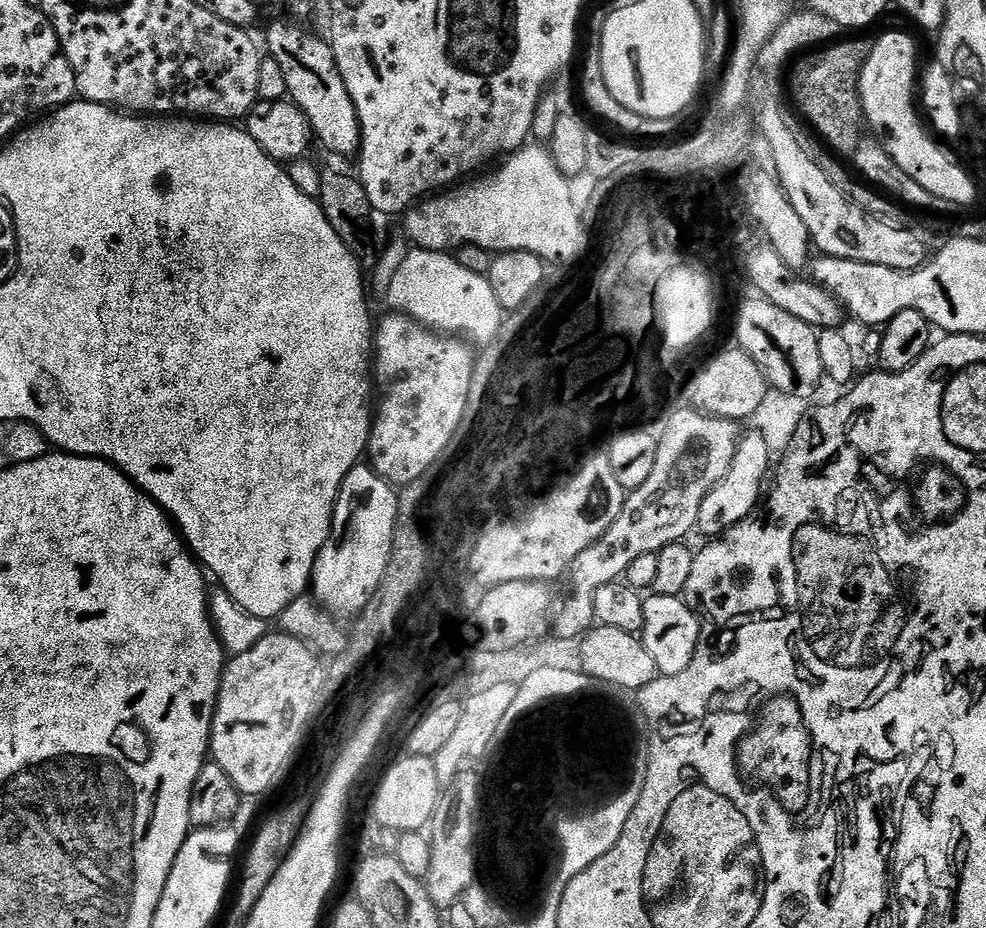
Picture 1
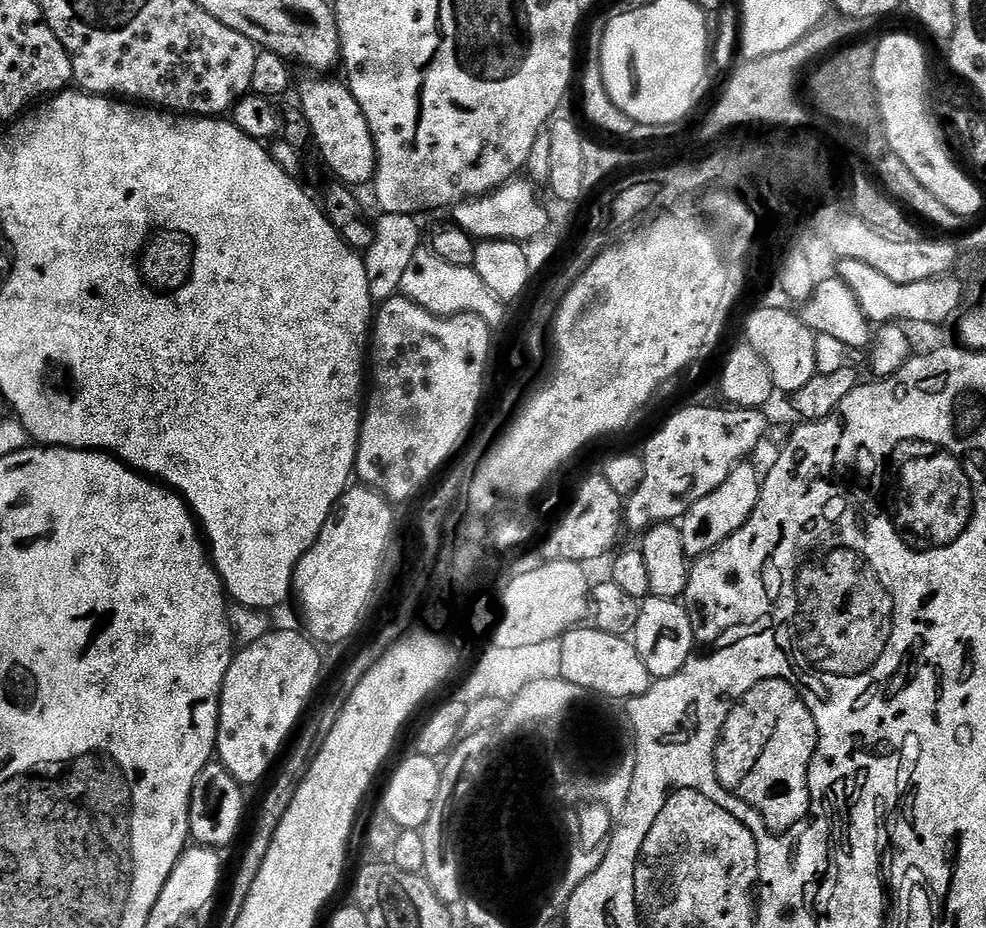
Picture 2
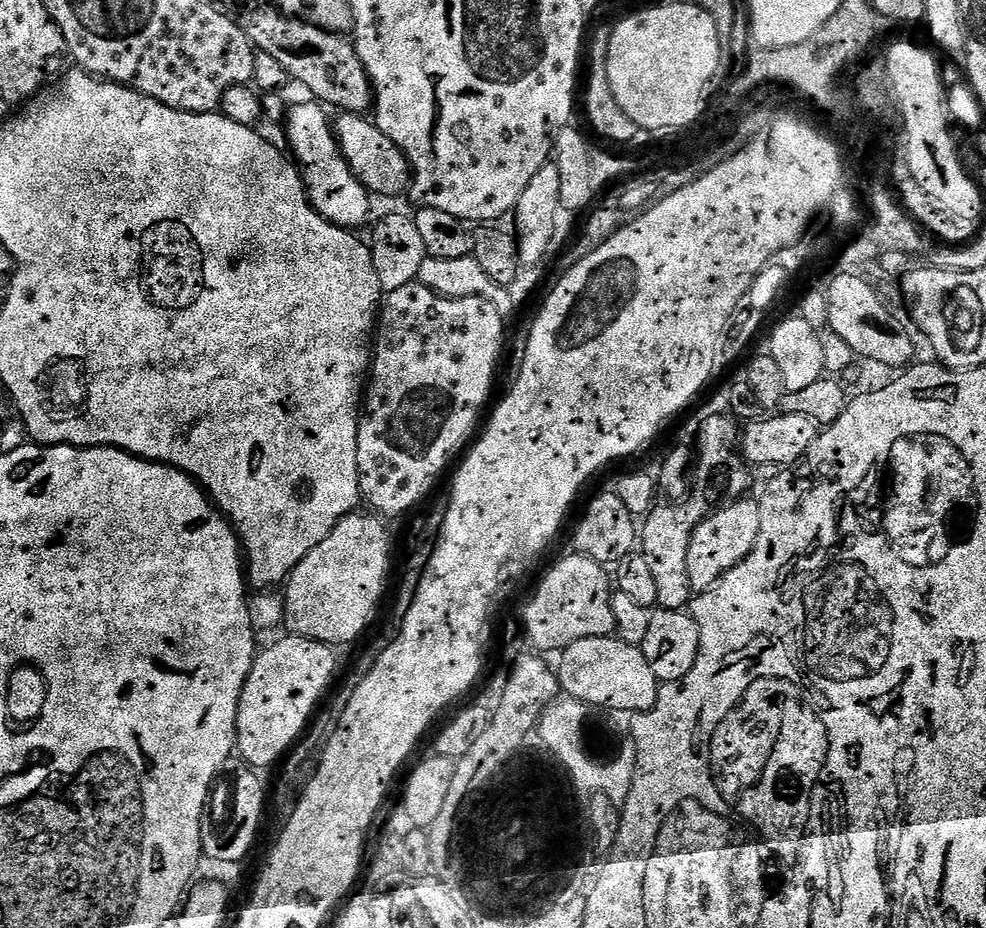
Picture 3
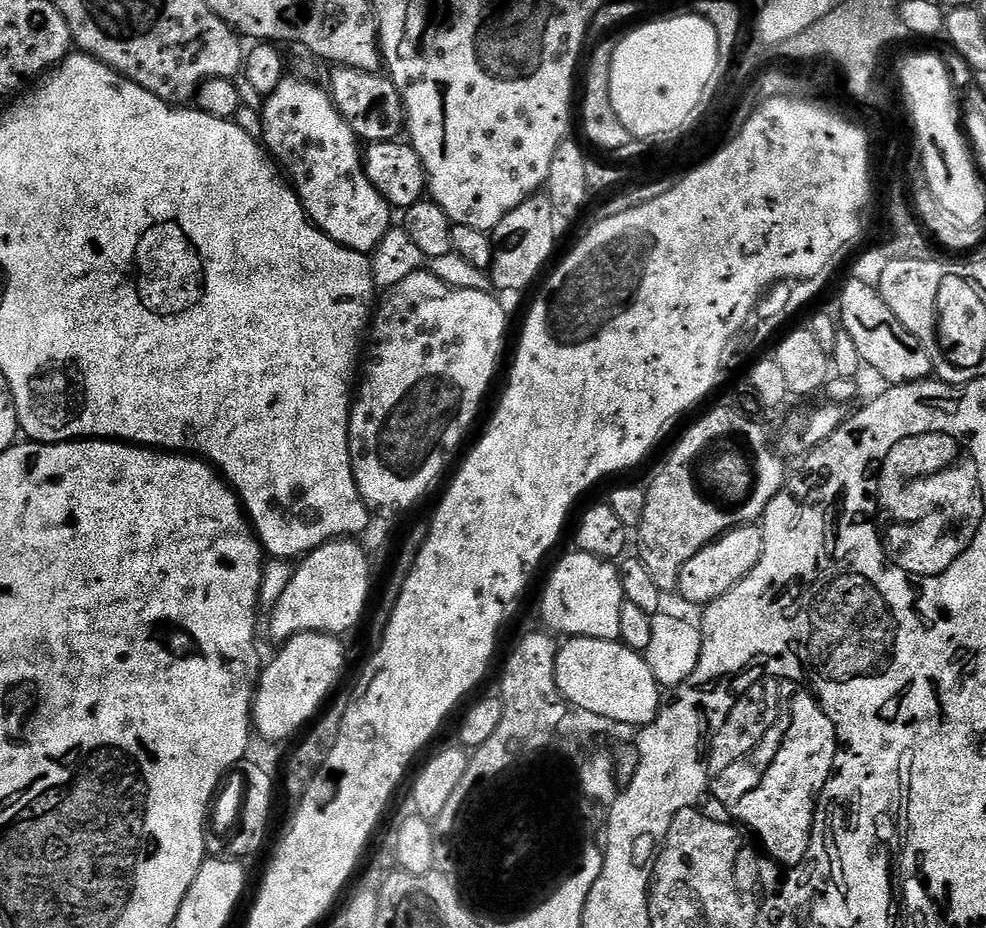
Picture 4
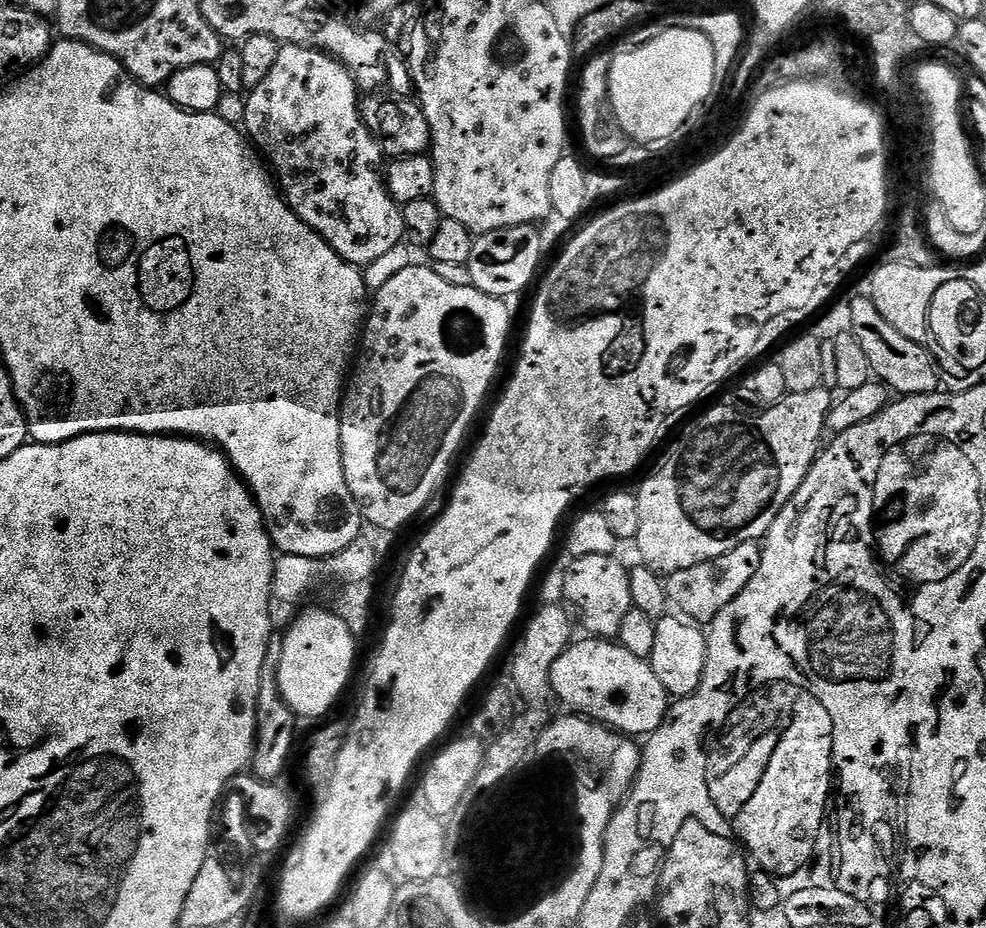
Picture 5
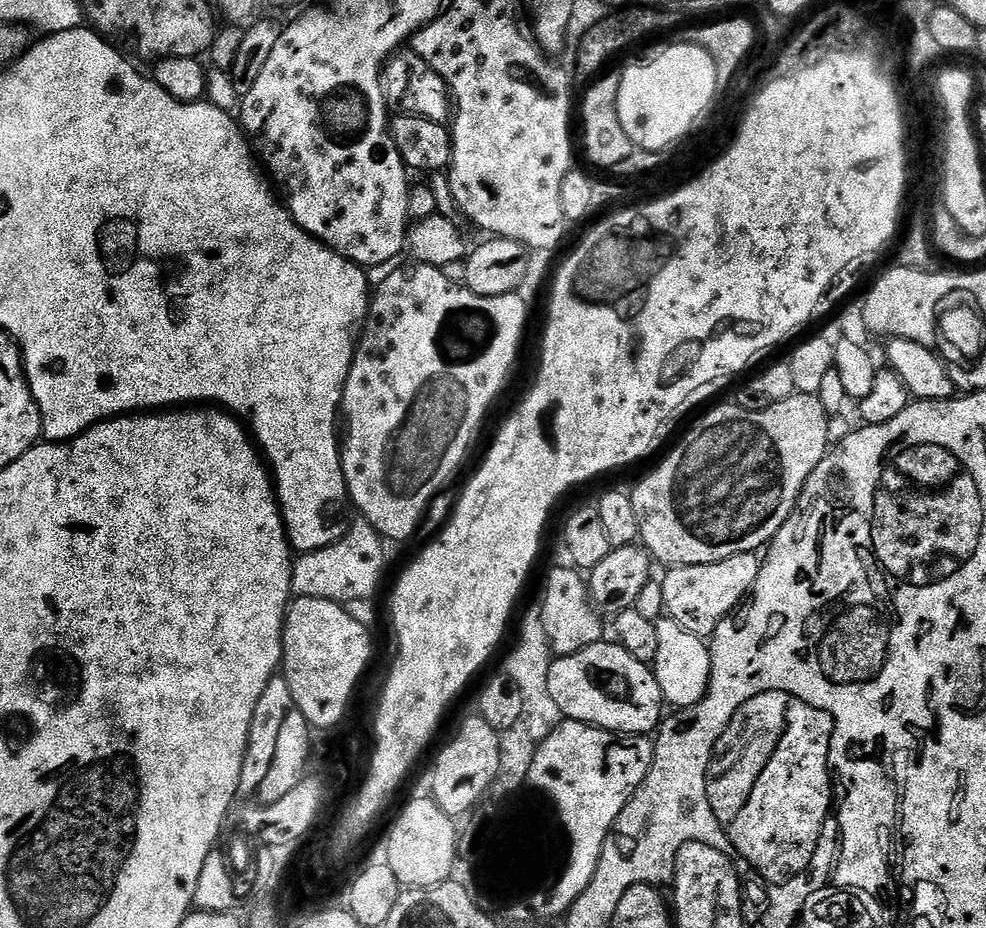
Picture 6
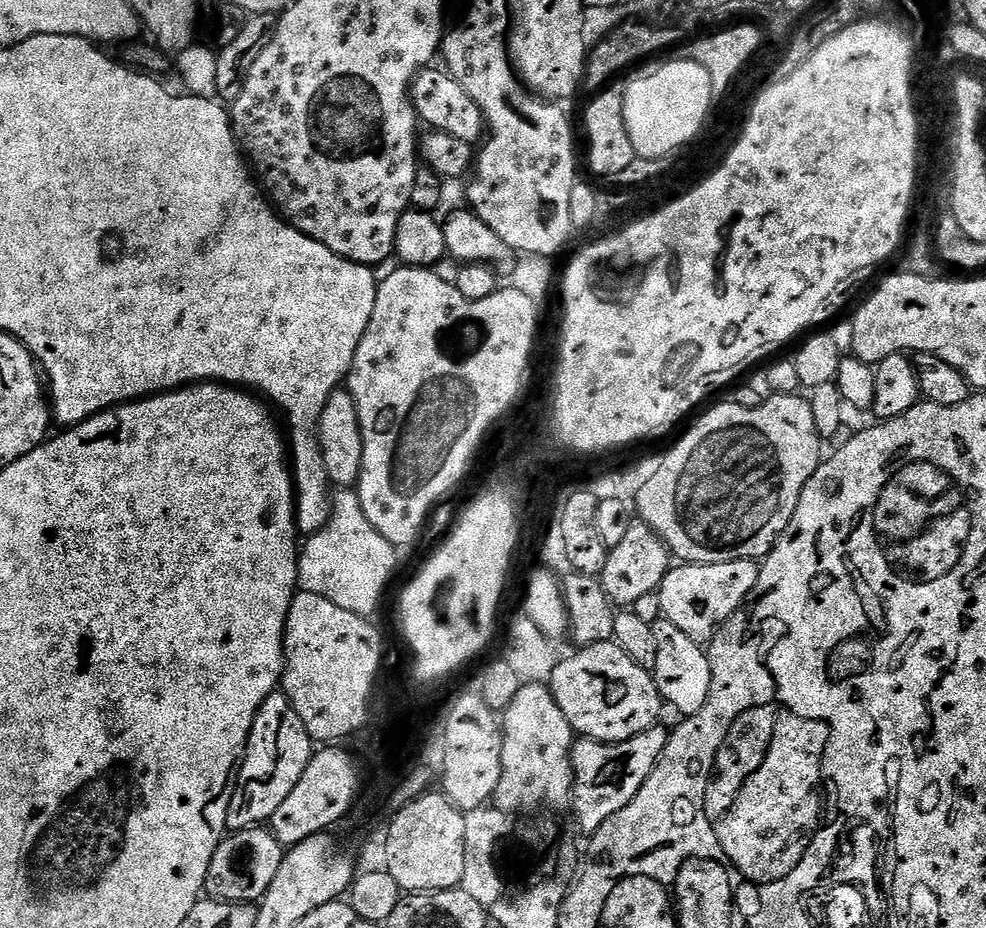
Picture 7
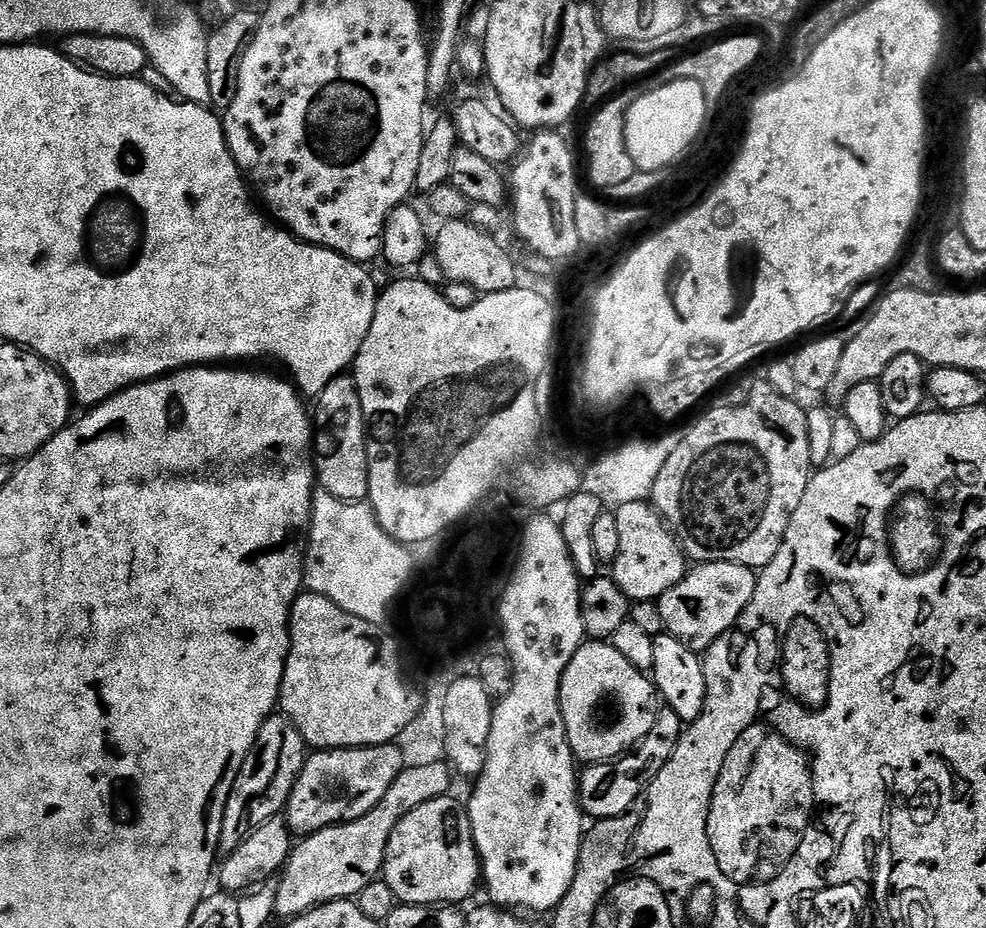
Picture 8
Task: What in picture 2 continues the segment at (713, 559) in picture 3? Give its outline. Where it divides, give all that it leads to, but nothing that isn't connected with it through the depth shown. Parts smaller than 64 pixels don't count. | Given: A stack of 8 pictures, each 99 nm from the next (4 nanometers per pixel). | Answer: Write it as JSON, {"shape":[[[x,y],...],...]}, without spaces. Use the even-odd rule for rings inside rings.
{"shape":[[[745,462],[736,466],[730,478],[726,478],[726,482],[718,486],[718,490],[706,494],[706,498],[698,498],[698,502],[690,506],[690,510],[678,524],[684,555],[689,558],[705,556],[710,550],[726,542],[730,534],[742,530],[742,526],[748,521],[758,502],[761,483],[761,473],[756,473],[752,462]]]}

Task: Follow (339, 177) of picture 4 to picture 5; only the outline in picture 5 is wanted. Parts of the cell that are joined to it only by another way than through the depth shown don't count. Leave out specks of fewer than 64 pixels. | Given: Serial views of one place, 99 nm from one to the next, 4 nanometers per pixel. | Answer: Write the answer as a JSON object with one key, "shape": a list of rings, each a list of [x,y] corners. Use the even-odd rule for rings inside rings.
{"shape":[[[283,45],[270,74],[247,93],[242,128],[270,165],[294,214],[313,228],[346,263],[367,266],[377,262],[382,254],[389,253],[405,239],[404,213],[388,192],[384,149],[364,125],[362,96],[355,78],[335,57],[317,48]]]}

